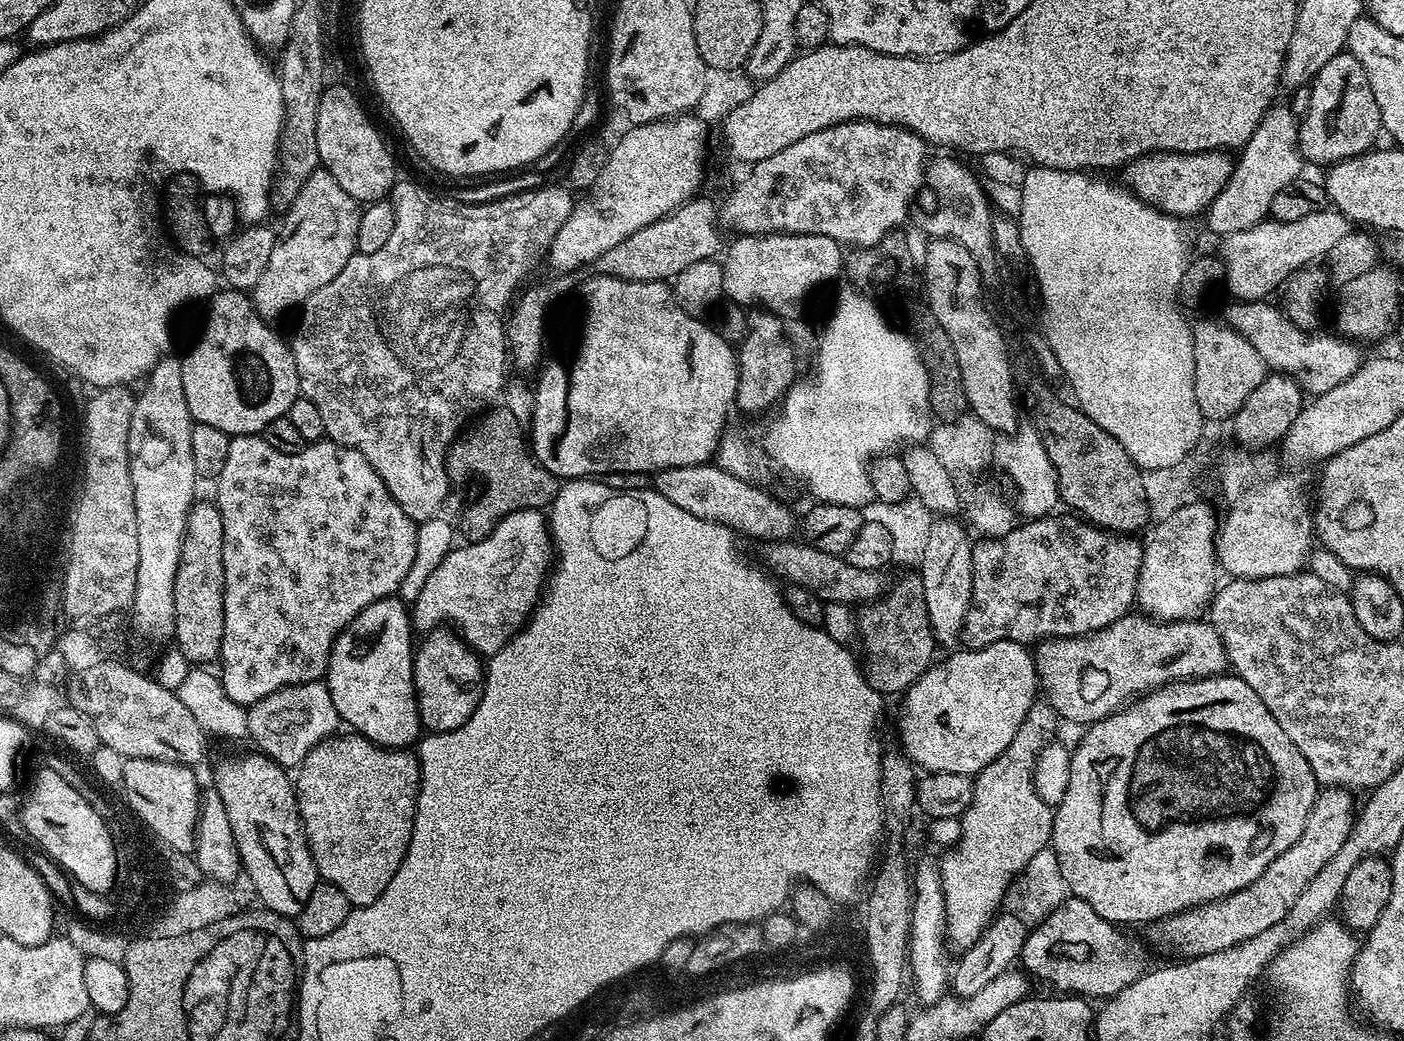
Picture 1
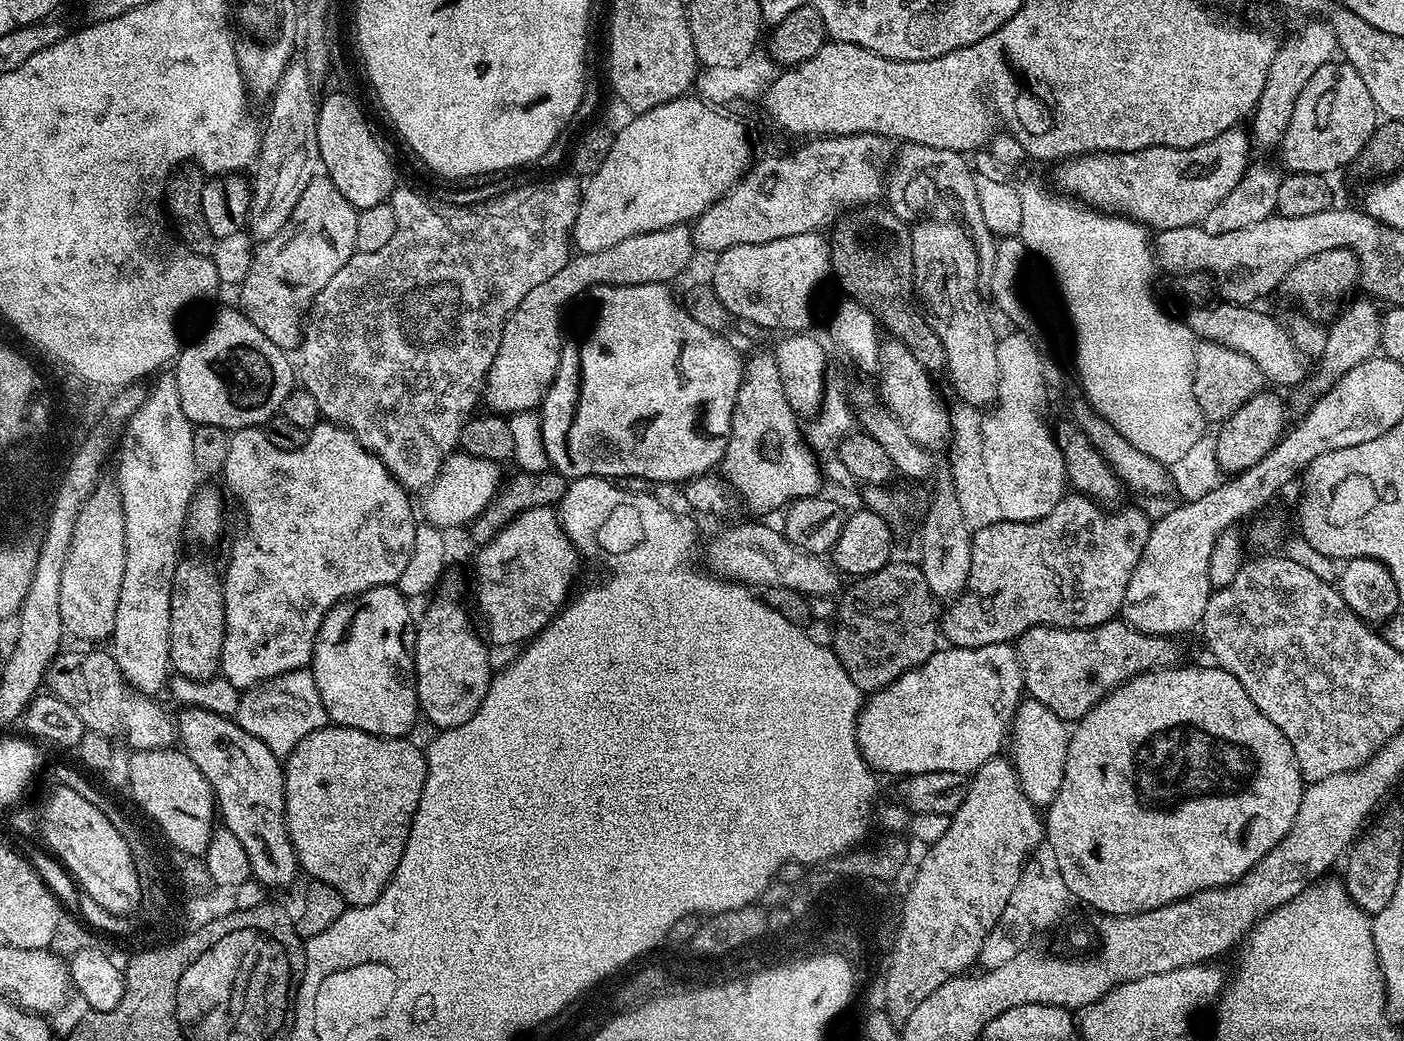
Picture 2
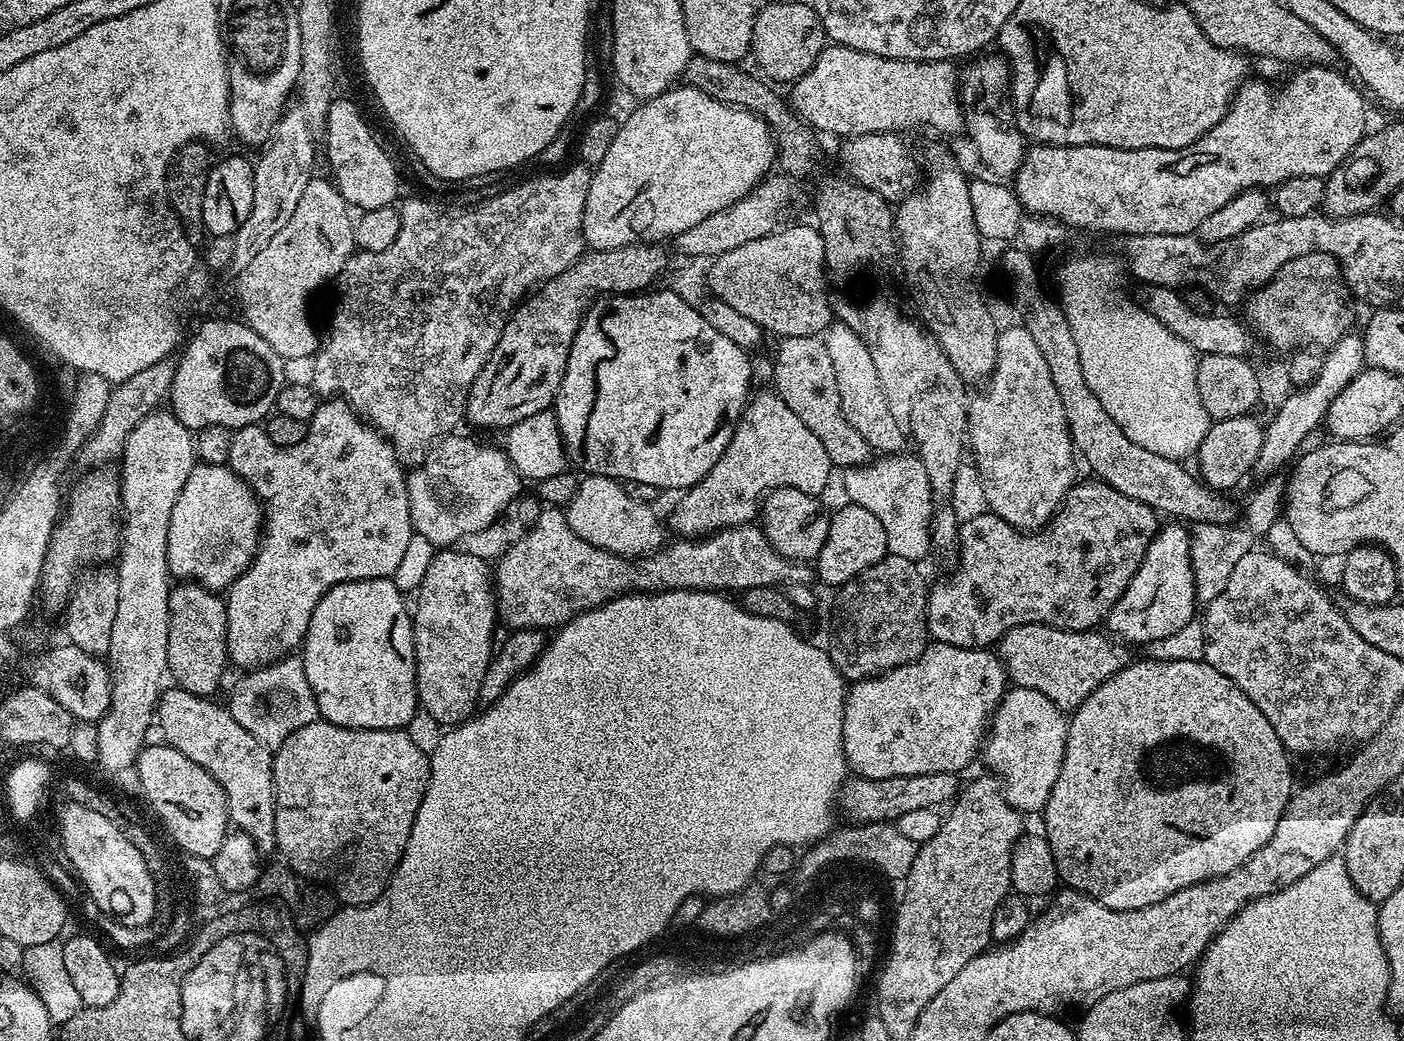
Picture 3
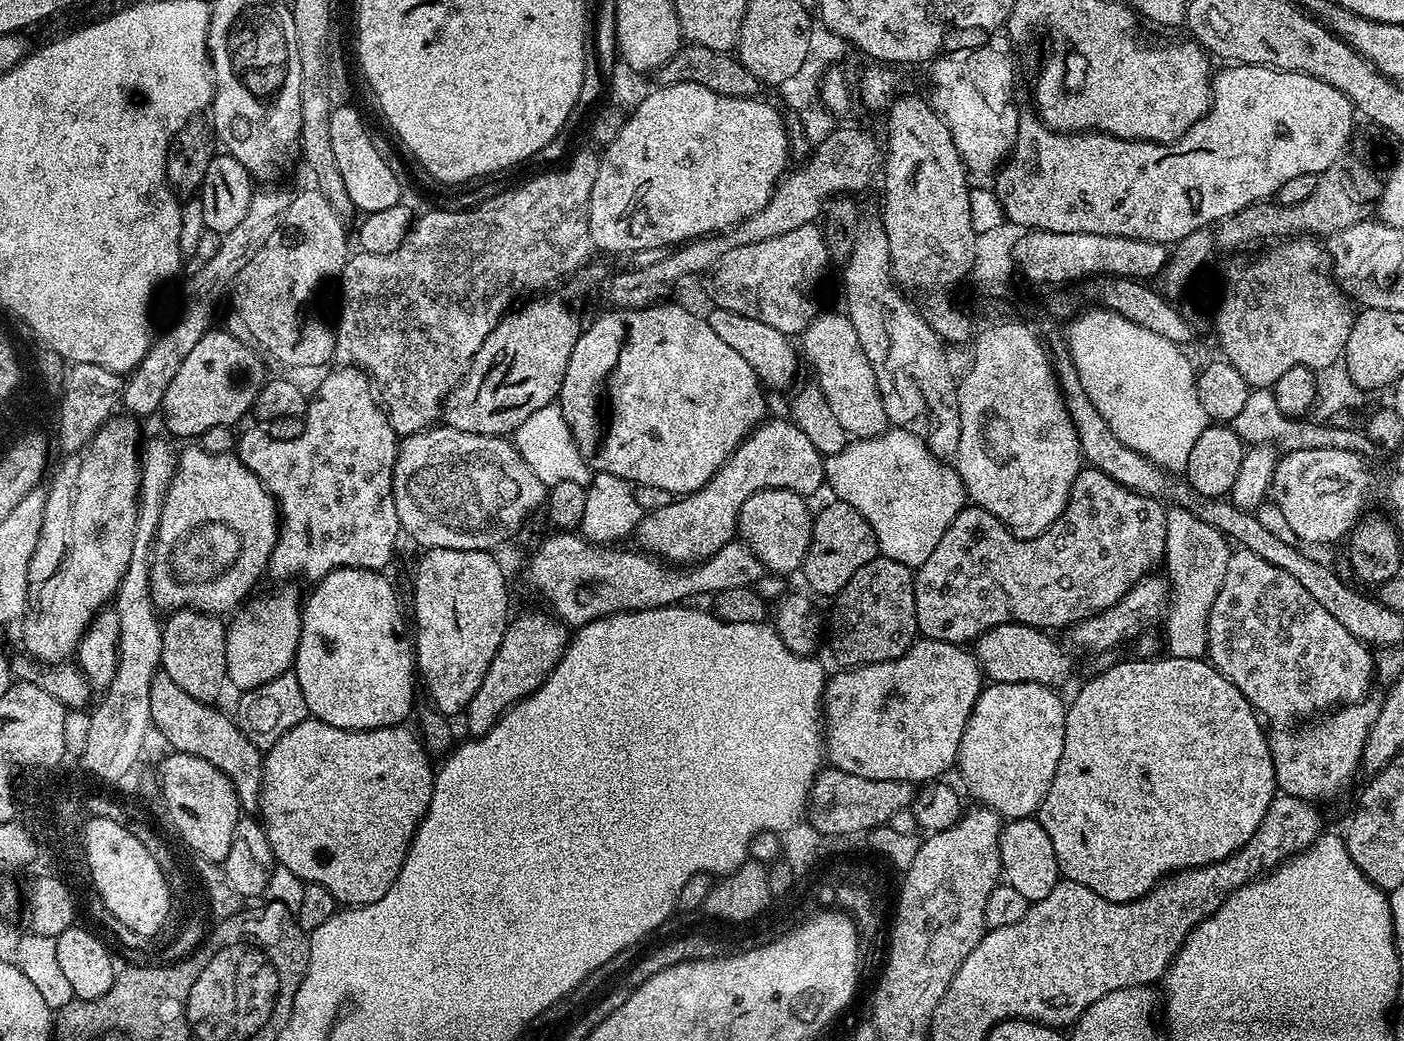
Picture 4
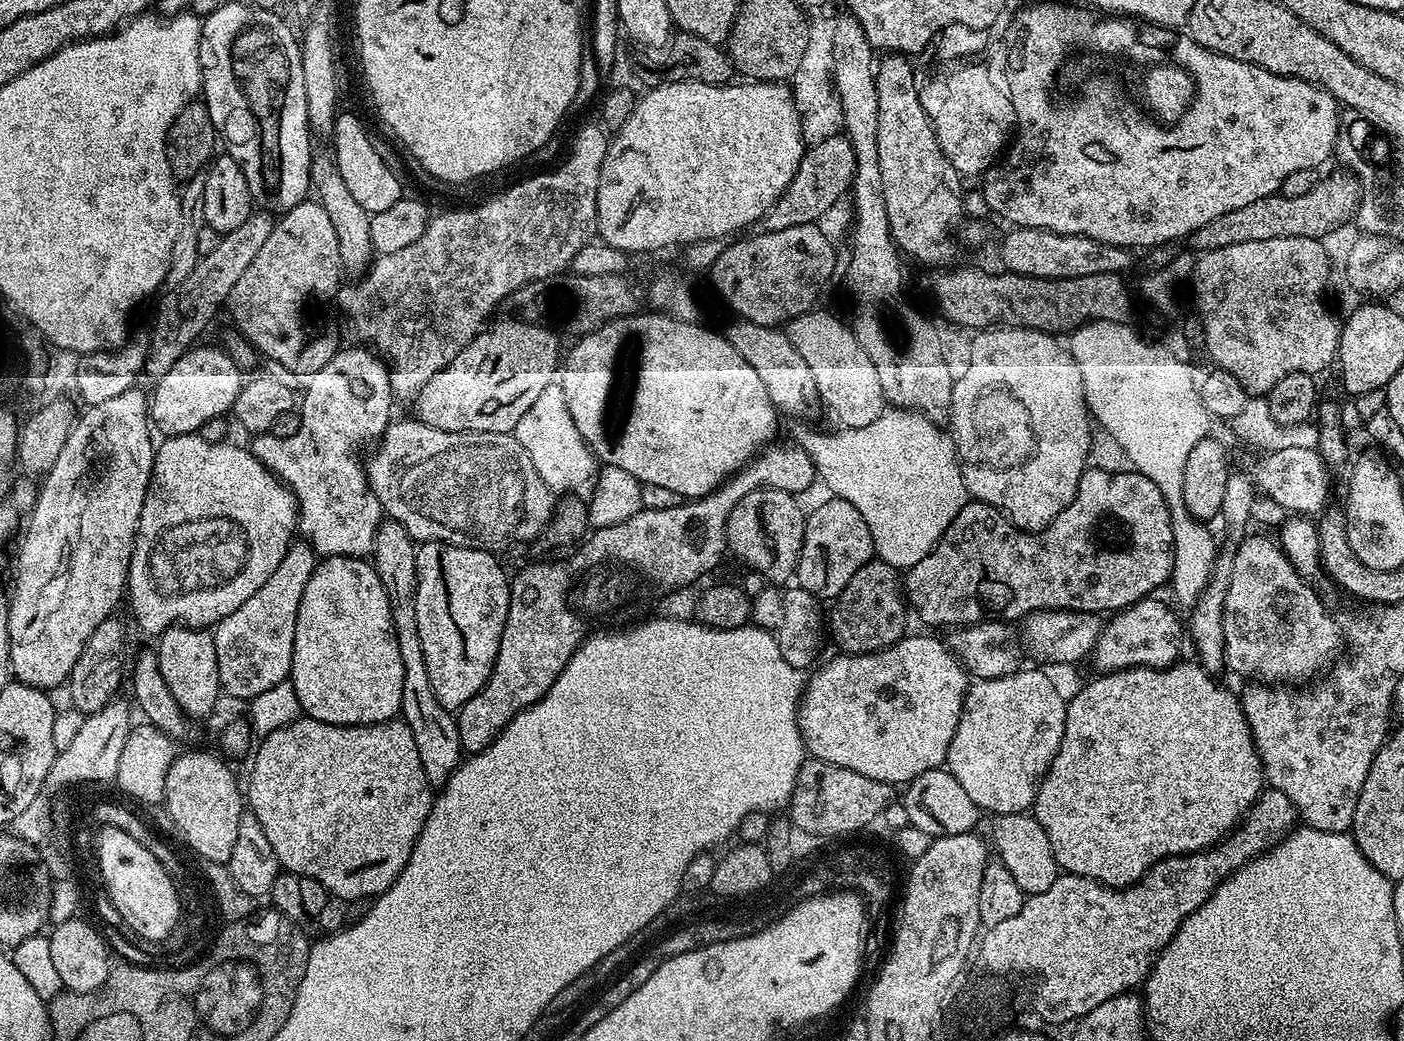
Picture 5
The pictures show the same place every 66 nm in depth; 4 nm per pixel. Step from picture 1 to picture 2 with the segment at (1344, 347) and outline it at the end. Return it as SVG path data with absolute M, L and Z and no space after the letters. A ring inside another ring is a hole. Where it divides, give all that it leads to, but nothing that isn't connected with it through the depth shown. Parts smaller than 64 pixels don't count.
M1213 303L1211 306L1192 306L1187 309L1188 313L1183 313L1182 319L1195 334L1197 341L1218 342L1222 346L1230 346L1230 350L1246 354L1246 358L1250 358L1250 362L1258 366L1269 385L1299 386L1305 382L1310 372L1310 368L1304 365L1306 357L1297 348L1295 340L1283 323L1279 324L1274 317L1259 312L1261 309L1256 306L1219 303Z

